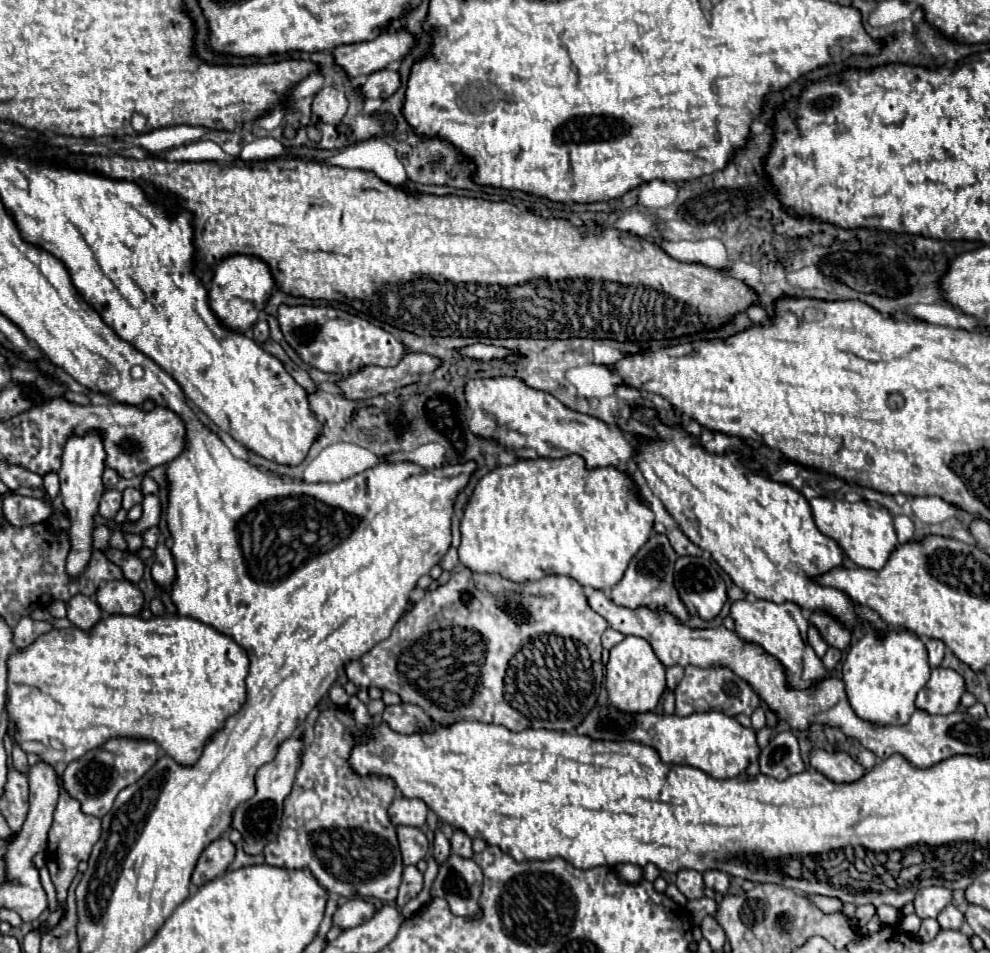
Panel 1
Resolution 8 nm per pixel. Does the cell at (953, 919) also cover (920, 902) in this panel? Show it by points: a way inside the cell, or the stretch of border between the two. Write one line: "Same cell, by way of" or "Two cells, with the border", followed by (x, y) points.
Two cells, with the border (937, 920), (939, 913), (941, 913), (941, 911), (943, 911), (943, 909), (945, 909), (947, 905), (954, 903)

